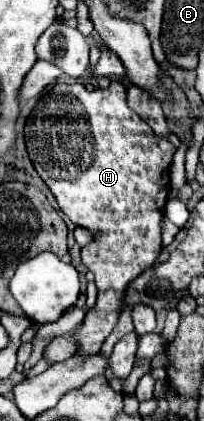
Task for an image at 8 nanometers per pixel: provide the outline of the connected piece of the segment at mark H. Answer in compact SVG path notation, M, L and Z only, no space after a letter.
M112 81L108 89L94 91L88 91L82 83L54 85L30 113L24 127L24 139L30 159L56 197L60 211L74 225L86 227L94 235L92 243L82 249L82 263L94 273L98 301L94 309L86 313L82 325L74 331L76 351L72 355L92 357L100 353L104 339L118 323L126 285L130 285L130 281L134 281L134 277L142 271L150 269L162 251L162 219L170 193L170 163L176 149L172 145L170 151L170 141L156 137L148 123L126 105L126 87L120 81Z

